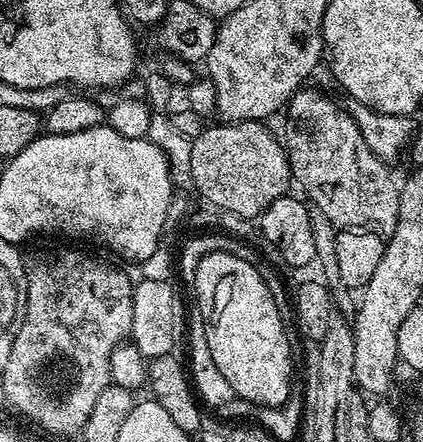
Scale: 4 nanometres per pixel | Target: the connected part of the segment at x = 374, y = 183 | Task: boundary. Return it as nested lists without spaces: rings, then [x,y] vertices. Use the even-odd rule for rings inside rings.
[[[300,89],[285,108],[287,115],[287,139],[285,135],[285,150],[291,166],[291,178],[296,184],[307,190],[306,198],[315,203],[325,217],[339,229],[378,229],[390,233],[397,225],[399,216],[399,189],[391,176],[392,168],[382,163],[365,145],[365,137],[361,137],[361,129],[347,112],[346,106],[334,103],[315,91]]]

